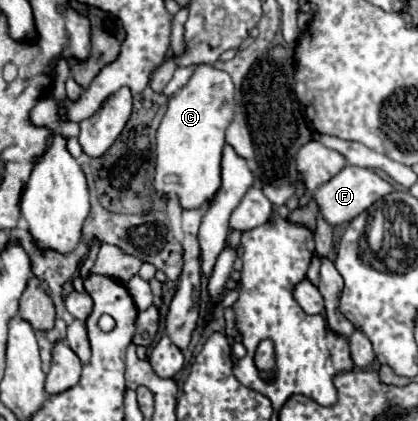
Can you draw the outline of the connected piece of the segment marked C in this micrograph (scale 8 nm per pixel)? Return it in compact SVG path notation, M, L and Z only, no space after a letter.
M197 66L191 80L169 100L169 108L157 130L157 166L153 188L161 196L177 194L183 208L205 206L221 186L221 152L225 146L225 130L233 120L233 82L231 76L213 66Z

